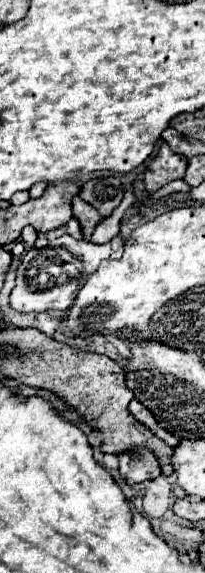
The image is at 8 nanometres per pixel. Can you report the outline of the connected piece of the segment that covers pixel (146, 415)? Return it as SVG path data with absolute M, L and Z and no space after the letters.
M136 398L130 402L130 406L128 406L128 408L130 408L130 414L132 414L138 422L142 422L146 428L150 428L150 430L154 430L154 428L156 428L156 424L158 424L158 422L156 422L156 420L154 420L154 416L150 414L150 410L146 410L146 408L136 400Z

